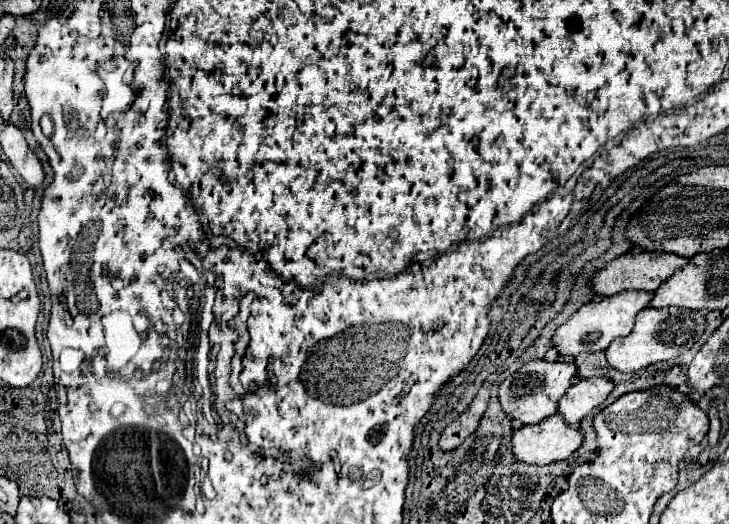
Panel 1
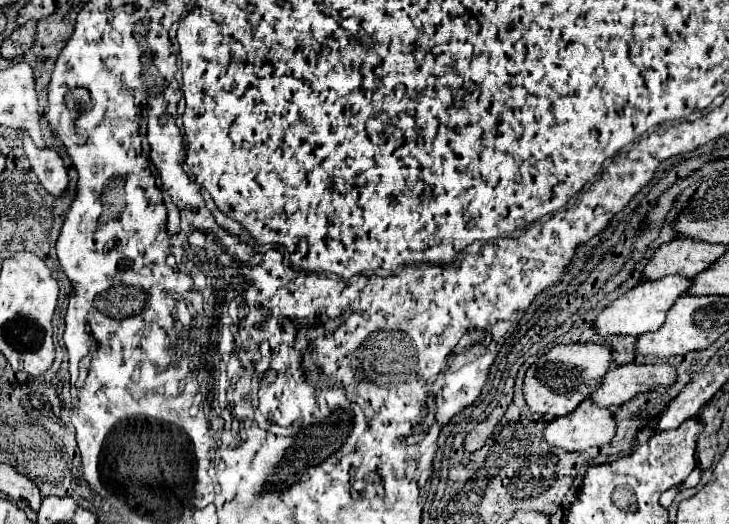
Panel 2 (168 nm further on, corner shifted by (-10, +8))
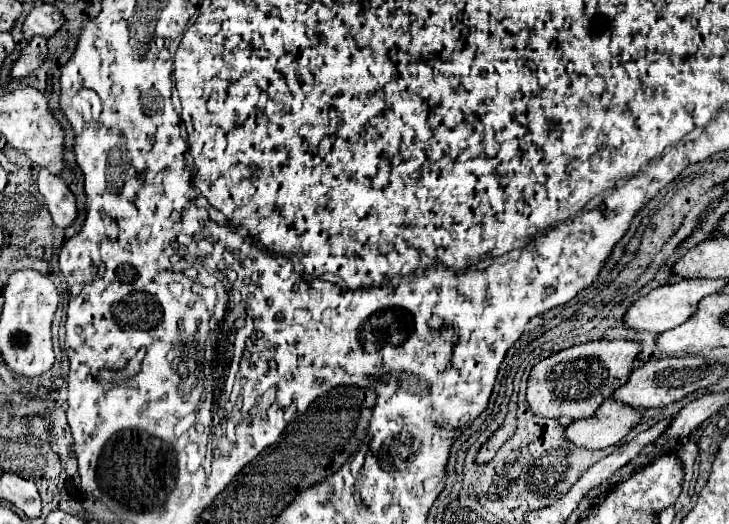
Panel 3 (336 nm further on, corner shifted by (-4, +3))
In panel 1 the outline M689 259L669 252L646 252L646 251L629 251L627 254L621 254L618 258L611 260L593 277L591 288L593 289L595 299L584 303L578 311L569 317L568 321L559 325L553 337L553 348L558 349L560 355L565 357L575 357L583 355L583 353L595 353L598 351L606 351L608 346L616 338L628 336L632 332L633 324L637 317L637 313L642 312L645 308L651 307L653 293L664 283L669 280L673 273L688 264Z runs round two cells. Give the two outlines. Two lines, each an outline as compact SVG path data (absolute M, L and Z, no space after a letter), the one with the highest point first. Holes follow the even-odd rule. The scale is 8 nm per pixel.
M629 251L611 260L593 277L591 288L595 297L613 296L626 290L645 290L655 292L673 273L688 264L689 259L669 252Z
M626 290L613 296L595 297L588 304L584 303L568 321L559 325L553 337L553 348L558 349L560 355L566 358L606 351L613 340L632 332L637 313L651 307L652 299L653 292L645 290Z

